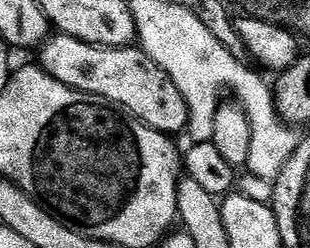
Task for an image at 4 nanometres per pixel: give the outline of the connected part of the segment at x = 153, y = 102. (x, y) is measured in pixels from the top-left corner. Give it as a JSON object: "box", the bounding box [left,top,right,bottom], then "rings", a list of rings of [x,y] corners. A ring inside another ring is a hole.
{"box":[40,32,189,136],"rings":[[[58,32],[42,43],[41,54],[40,65],[48,76],[68,88],[113,104],[131,118],[139,118],[145,126],[156,132],[177,136],[181,130],[183,133],[189,127],[188,104],[184,104],[180,88],[172,84],[168,72],[164,72],[164,68],[153,62],[141,48],[133,45],[97,46]]]}

